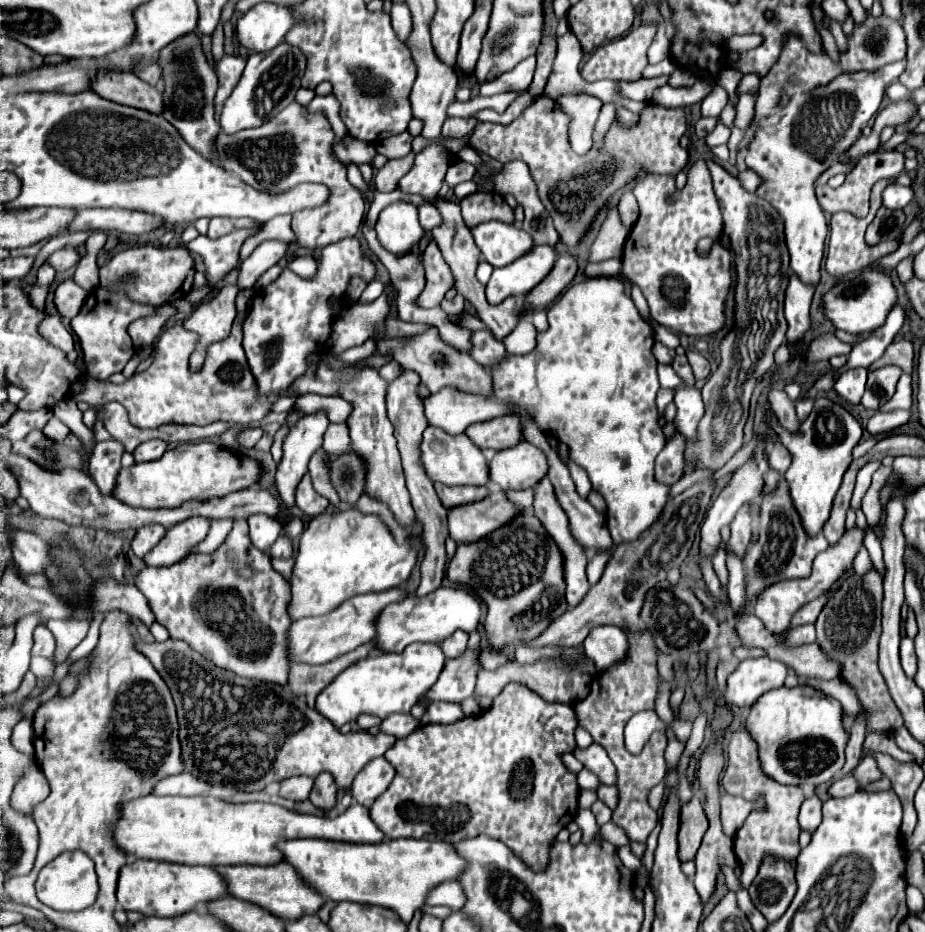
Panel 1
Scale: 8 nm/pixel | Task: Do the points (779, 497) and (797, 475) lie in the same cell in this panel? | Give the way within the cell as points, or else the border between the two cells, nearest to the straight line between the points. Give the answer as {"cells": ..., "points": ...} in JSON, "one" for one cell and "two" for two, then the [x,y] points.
{"cells":"two","points":[[788,450],[792,455],[792,463],[785,473],[785,477],[789,482],[790,496],[800,516]]}

